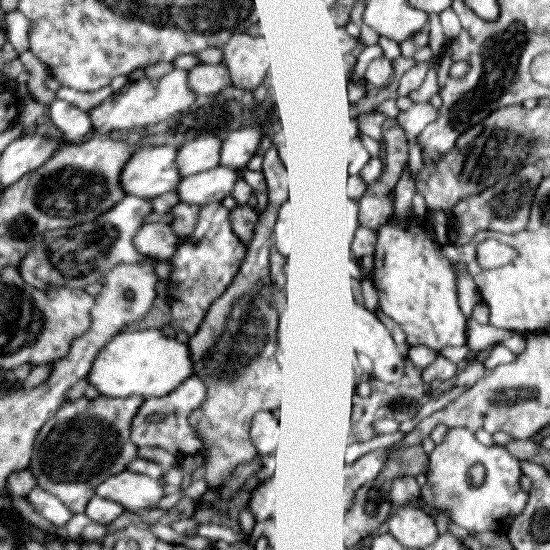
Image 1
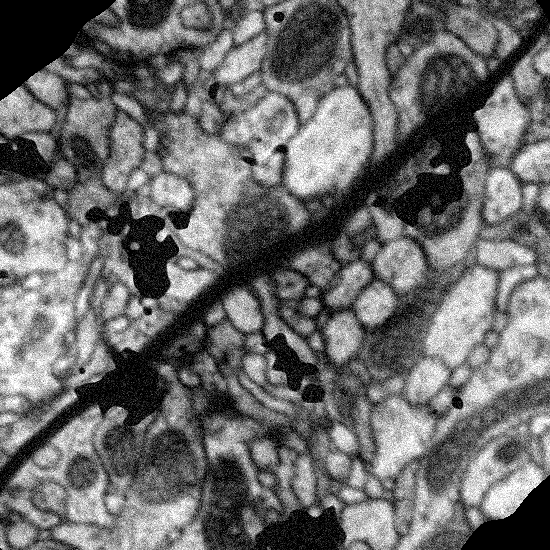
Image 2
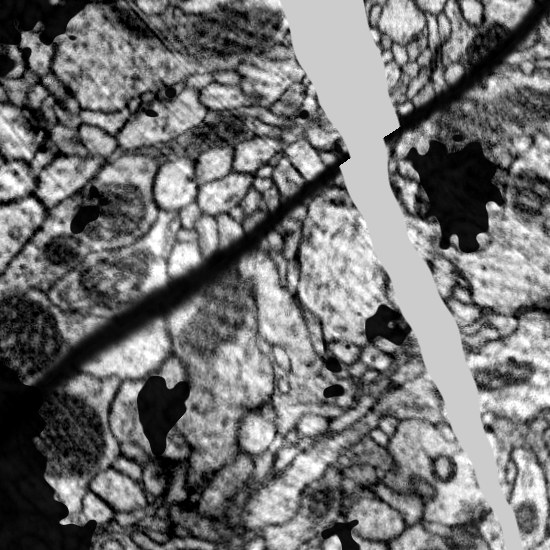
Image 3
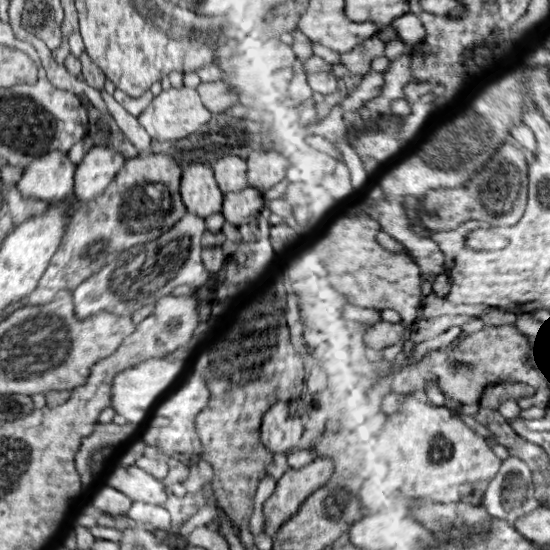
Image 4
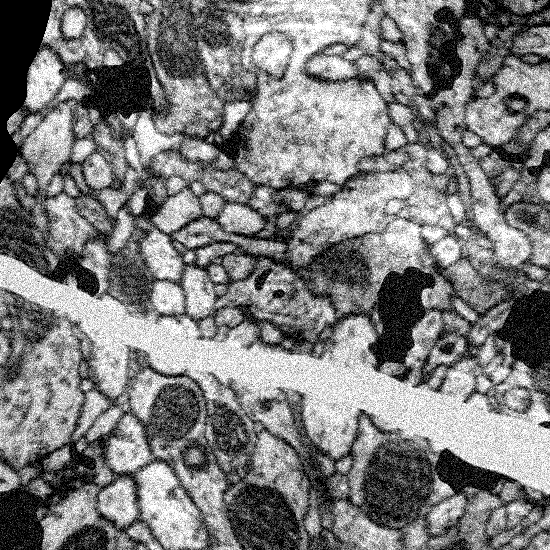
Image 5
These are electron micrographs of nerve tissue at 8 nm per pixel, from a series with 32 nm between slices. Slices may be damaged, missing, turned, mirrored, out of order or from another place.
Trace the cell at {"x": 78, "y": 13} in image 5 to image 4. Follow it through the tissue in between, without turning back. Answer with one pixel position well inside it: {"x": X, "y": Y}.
{"x": 438, "y": 3}

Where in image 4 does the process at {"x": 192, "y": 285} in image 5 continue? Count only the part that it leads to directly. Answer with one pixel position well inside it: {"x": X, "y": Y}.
{"x": 237, "y": 207}

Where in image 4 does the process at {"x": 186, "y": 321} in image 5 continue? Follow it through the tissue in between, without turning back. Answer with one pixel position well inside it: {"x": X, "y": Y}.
{"x": 201, "y": 193}

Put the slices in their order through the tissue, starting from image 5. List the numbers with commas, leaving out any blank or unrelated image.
5, 3, 1, 2, 4

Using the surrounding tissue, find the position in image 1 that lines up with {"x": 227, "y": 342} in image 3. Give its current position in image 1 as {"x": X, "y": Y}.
{"x": 247, "y": 362}

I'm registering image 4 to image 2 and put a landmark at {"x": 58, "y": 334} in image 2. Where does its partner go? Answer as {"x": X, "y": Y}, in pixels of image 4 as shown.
{"x": 446, "y": 350}

